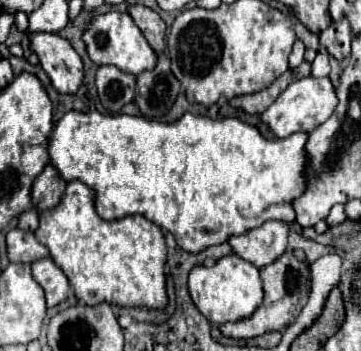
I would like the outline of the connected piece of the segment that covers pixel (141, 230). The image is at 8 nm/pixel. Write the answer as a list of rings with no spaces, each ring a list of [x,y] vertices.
[[[67,183],[61,203],[39,213],[35,237],[49,249],[49,257],[67,275],[77,299],[85,305],[109,303],[117,307],[161,309],[167,303],[167,247],[161,227],[143,215],[127,215],[117,221],[103,221],[95,213],[93,197],[93,189],[89,189],[85,183]]]

